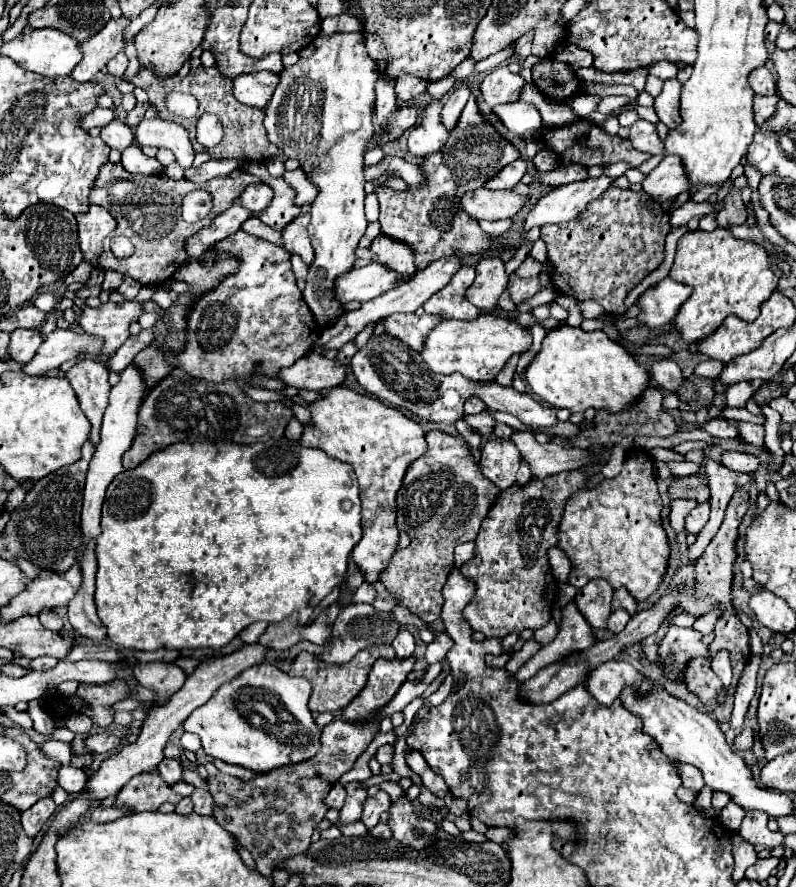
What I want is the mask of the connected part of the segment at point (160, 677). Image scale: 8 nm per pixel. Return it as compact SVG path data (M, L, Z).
M167 662L135 664L133 674L135 674L135 680L141 686L145 686L145 688L149 688L149 690L153 690L157 694L155 700L169 698L185 682L185 672L179 666L167 664Z

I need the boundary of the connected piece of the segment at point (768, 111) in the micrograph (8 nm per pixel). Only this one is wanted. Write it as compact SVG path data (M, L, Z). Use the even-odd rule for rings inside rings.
M773 94L773 96L755 96L753 110L755 110L757 126L761 126L777 110L777 100L779 100L777 94Z

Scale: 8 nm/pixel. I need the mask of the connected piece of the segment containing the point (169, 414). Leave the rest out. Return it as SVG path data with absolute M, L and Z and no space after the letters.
M173 370L163 382L155 384L139 412L137 436L131 444L131 450L123 454L123 468L135 468L141 464L149 454L157 452L175 442L239 442L251 444L259 440L283 438L285 426L293 418L291 408L283 402L253 402L243 394L243 390L233 382L199 382L197 378L187 376L185 372Z

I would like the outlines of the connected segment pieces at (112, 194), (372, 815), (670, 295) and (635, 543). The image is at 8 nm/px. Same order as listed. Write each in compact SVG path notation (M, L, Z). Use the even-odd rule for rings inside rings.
M115 162L103 164L99 170L99 178L95 180L95 188L91 190L91 204L101 204L103 208L111 212L111 216L117 220L117 228L113 236L127 236L133 242L135 252L129 258L119 260L107 248L107 252L103 252L101 256L101 266L129 274L143 286L155 286L155 284L169 280L173 272L187 260L185 240L193 236L197 230L209 226L209 222L217 214L225 212L241 196L241 192L253 182L261 182L261 180L247 172L229 174L223 178L209 180L205 184L193 184L185 178L171 180L165 174L159 174L159 176L157 174L151 174L151 176L131 174L123 170L121 164L115 164ZM193 190L207 190L213 196L213 208L205 220L197 224L187 224L181 218L181 200Z
M379 790L375 796L367 798L365 804L363 804L363 816L361 816L361 822L367 826L367 828L373 828L377 822L379 822L379 816L389 810L391 806L391 798L387 792Z
M667 276L639 296L637 306L641 308L641 312L637 320L649 326L651 330L659 330L659 326L665 326L675 318L677 310L689 296L691 286L679 284Z
M633 450L625 462L623 470L615 478L601 480L599 486L591 490L579 490L565 502L565 512L559 524L559 542L557 548L561 548L567 558L571 560L571 574L567 578L567 584L575 588L583 588L593 578L605 578L613 588L625 586L637 600L643 600L651 596L665 574L667 556L669 556L669 542L665 536L665 530L661 526L661 496L657 492L657 478L655 478L655 462L645 450Z

